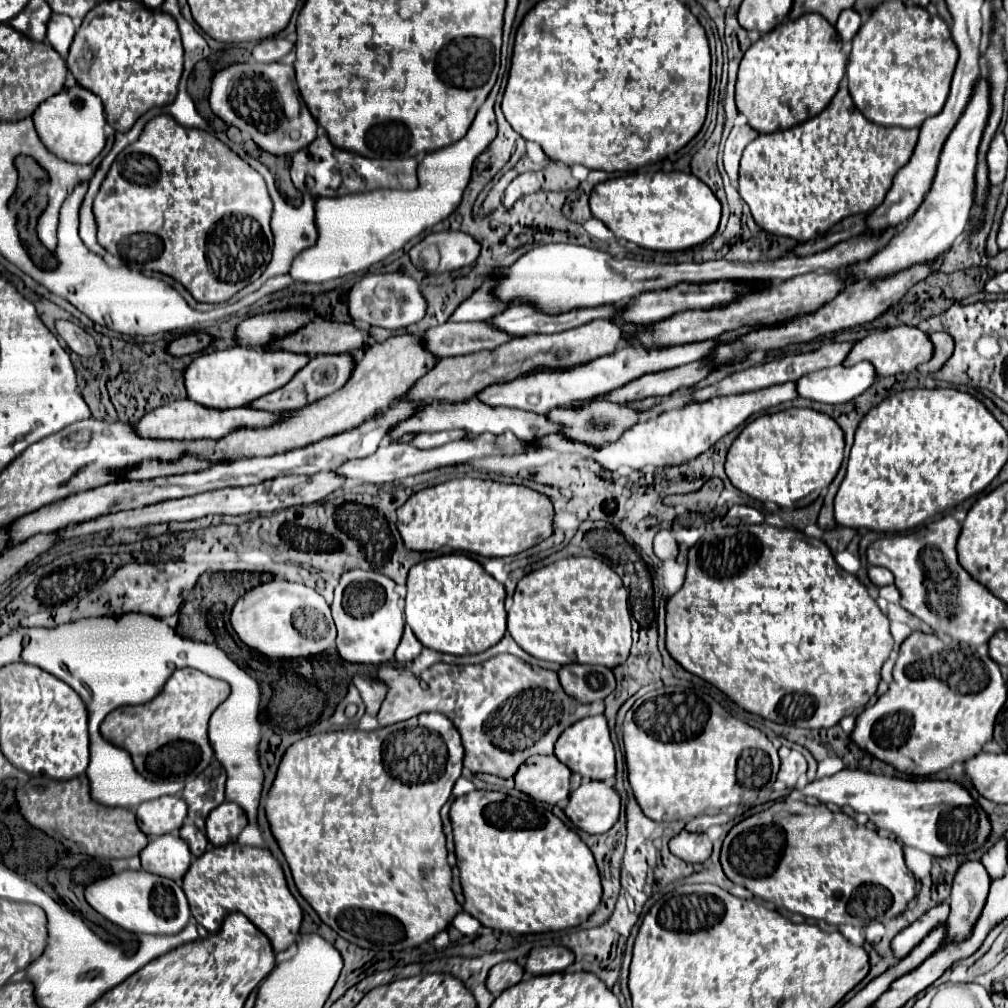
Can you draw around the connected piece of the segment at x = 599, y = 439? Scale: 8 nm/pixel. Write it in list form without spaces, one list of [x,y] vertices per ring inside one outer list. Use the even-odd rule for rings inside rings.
[[[597,399],[593,403],[585,403],[585,405],[579,405],[575,409],[573,407],[551,409],[547,413],[547,419],[555,425],[561,425],[557,435],[561,435],[565,439],[571,439],[571,441],[587,443],[587,445],[599,449],[605,443],[617,441],[629,427],[633,427],[635,423],[641,421],[641,415],[643,415],[643,411],[633,409],[629,403],[613,403],[613,401],[607,401],[607,399]]]

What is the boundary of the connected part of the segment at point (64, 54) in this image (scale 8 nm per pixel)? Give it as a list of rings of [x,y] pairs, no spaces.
[[[53,13],[47,23],[47,41],[64,60],[68,57],[73,35],[75,35],[73,21],[67,15]]]

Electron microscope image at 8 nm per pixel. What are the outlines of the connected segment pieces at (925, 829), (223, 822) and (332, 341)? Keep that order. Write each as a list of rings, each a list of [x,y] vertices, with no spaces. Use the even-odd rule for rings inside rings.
[[[843,769],[831,777],[807,783],[803,795],[839,807],[849,805],[853,811],[865,813],[877,827],[895,833],[905,845],[917,847],[935,857],[975,851],[985,843],[991,831],[985,811],[955,781],[883,777],[867,771]]]
[[[221,803],[207,817],[207,839],[213,845],[227,845],[237,841],[247,825],[247,815],[237,803]]]
[[[317,319],[303,327],[301,331],[275,341],[275,349],[287,349],[295,353],[307,353],[311,357],[319,353],[345,353],[367,349],[371,345],[371,333],[367,329],[357,329],[353,323],[333,323],[327,319]]]

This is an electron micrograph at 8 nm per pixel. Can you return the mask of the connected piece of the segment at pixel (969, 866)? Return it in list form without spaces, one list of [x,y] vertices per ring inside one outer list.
[[[963,861],[961,863],[961,867],[955,873],[951,895],[949,895],[951,913],[947,917],[949,919],[949,935],[947,935],[945,943],[949,939],[957,939],[957,935],[969,935],[969,927],[973,927],[973,919],[977,919],[977,915],[981,915],[981,907],[985,905],[985,899],[989,893],[989,879],[991,877],[981,861]]]

